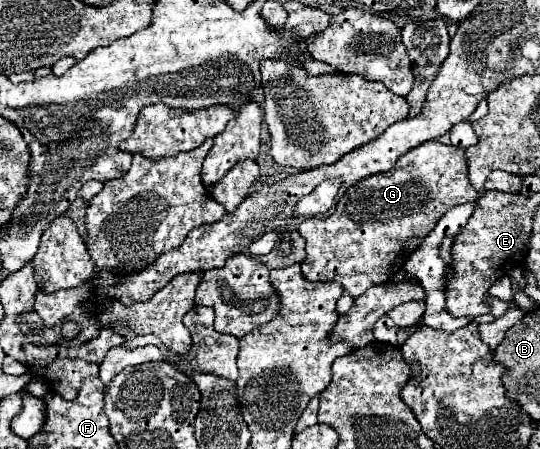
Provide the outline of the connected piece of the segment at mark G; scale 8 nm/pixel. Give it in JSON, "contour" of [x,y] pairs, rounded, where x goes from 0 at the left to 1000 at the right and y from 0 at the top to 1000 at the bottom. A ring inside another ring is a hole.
{"contour":[[[789,314],[748,341],[722,381],[644,416],[611,483],[552,501],[567,532],[559,608],[574,626],[626,626],[644,657],[667,661],[681,639],[722,626],[833,461],[885,439],[867,403],[859,332]]]}

